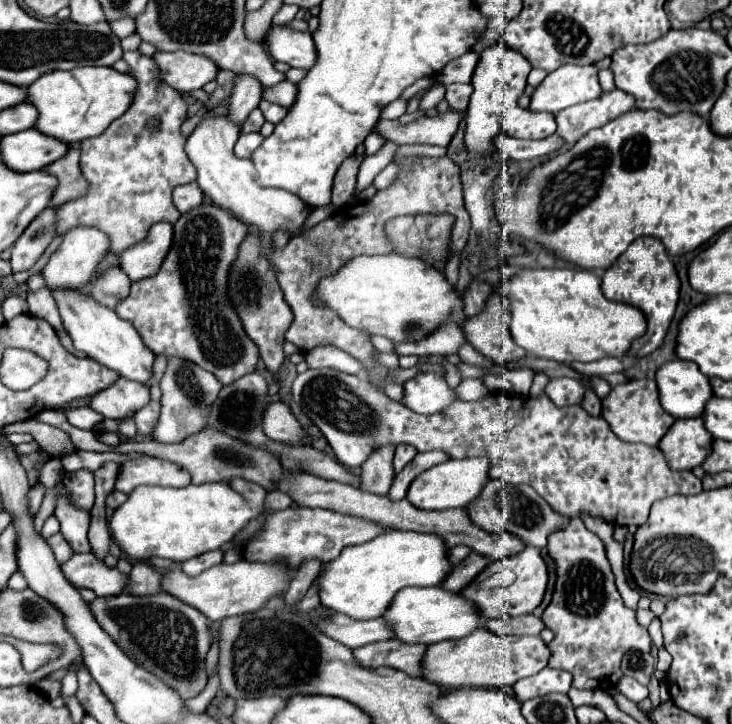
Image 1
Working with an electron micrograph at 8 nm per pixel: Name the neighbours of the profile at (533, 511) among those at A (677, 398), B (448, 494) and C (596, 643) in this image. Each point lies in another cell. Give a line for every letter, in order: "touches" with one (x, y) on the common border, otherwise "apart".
A: apart
B: touches (480, 492)
C: touches (556, 531)

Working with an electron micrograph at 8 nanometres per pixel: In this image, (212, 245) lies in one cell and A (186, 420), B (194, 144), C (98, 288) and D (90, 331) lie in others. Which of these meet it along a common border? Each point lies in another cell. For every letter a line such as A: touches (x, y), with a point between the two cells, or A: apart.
A: touches (198, 365)
B: touches (229, 212)
C: touches (126, 298)
D: touches (136, 331)

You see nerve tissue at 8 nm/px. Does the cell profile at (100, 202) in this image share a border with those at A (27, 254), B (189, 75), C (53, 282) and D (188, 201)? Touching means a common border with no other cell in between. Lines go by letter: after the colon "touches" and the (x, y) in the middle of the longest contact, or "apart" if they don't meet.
A: touches (57, 220)
B: touches (162, 79)
C: touches (96, 229)
D: touches (171, 196)

